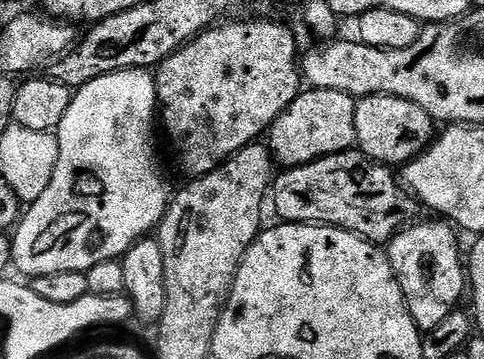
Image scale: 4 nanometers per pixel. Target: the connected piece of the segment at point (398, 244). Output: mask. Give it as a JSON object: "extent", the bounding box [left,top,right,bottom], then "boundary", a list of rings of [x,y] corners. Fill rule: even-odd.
{"extent":[386,220,466,331],"boundary":[[[432,220],[436,221],[428,221],[425,225],[413,223],[401,229],[386,245],[392,270],[402,287],[406,307],[421,331],[438,327],[438,323],[442,323],[442,319],[446,319],[446,315],[457,312],[459,305],[456,304],[459,303],[460,296],[463,293],[465,296],[466,293],[466,261],[463,256],[460,258],[460,241],[456,238],[457,230],[447,220]]]}

